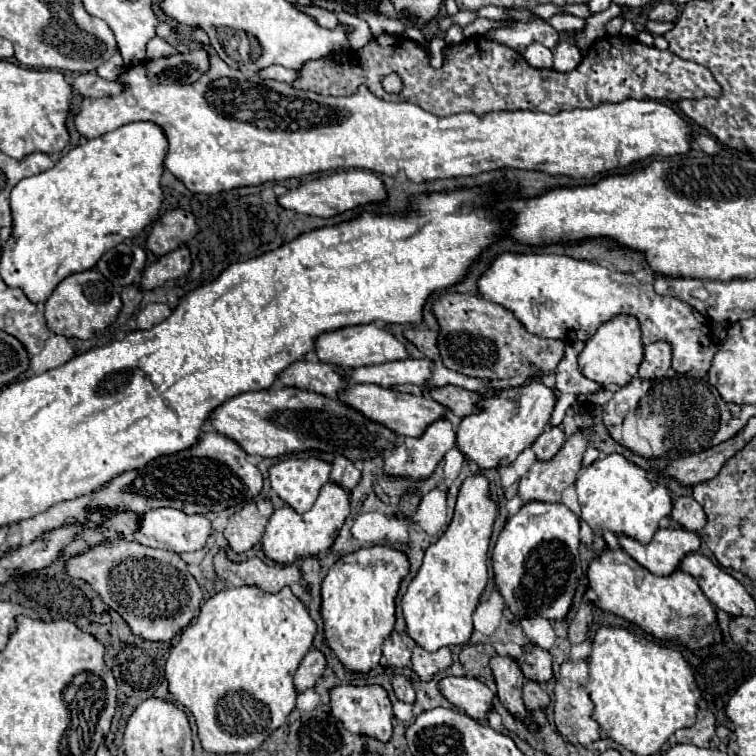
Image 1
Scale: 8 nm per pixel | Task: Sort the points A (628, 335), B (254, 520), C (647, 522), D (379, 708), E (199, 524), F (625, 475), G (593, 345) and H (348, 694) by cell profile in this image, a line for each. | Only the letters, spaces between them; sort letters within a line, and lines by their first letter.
A G
B
C F
D H
E

